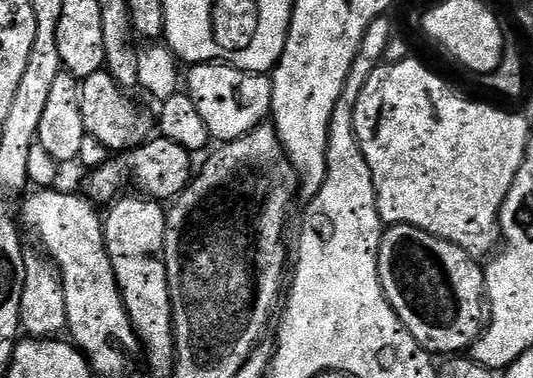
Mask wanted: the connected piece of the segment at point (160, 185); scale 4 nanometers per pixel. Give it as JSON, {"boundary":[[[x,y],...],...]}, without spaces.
{"boundary":[[[160,136],[154,138],[154,142],[149,140],[142,145],[134,146],[132,150],[110,157],[102,166],[90,169],[89,179],[85,182],[85,190],[83,189],[84,197],[94,204],[112,204],[122,197],[124,190],[121,189],[124,186],[133,185],[137,189],[134,191],[162,204],[169,204],[180,198],[189,189],[189,184],[195,177],[194,155],[187,148],[171,140]]]}

